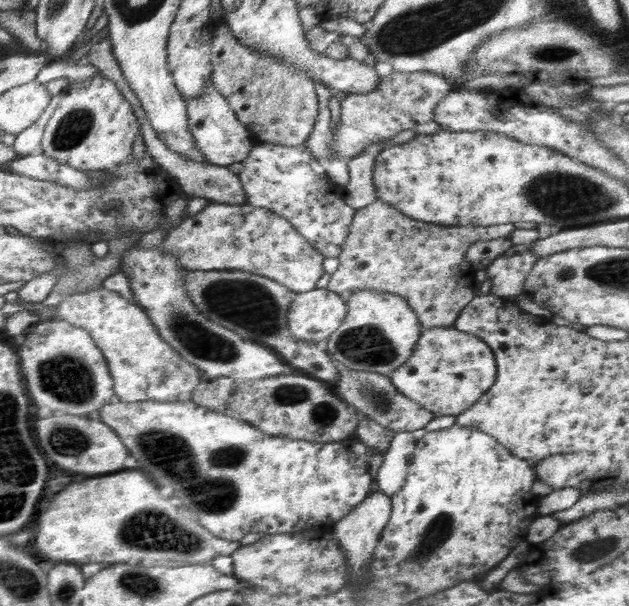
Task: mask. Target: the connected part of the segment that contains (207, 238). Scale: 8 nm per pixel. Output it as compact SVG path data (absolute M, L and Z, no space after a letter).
M246 202L242 205L238 204L226 204L226 203L210 203L205 208L203 208L197 214L190 217L185 217L184 220L179 225L176 225L169 229L169 233L163 240L161 249L165 251L170 251L175 254L175 257L179 260L179 265L184 269L189 271L194 270L243 270L251 272L251 274L256 274L265 278L270 278L282 286L286 286L288 290L298 293L306 293L308 291L314 290L316 288L316 283L325 274L323 269L323 254L320 254L293 226L284 218L283 216L277 215L275 212L268 210L264 207L252 206L252 204Z

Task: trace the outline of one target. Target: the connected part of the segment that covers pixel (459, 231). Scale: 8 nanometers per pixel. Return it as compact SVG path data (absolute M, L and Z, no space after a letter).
M375 199L372 204L355 212L348 236L344 239L341 253L337 256L339 267L330 276L326 290L345 299L352 293L366 289L397 294L406 299L406 303L416 313L417 319L425 329L434 326L450 327L465 309L466 304L475 297L474 293L479 283L480 274L474 274L473 268L466 264L466 251L480 240L509 237L514 229L514 223L492 226L444 226L422 222L402 214L383 200Z

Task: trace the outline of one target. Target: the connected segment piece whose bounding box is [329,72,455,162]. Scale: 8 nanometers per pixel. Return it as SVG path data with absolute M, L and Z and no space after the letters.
M418 72L382 76L374 90L365 93L349 93L340 102L339 118L331 129L329 151L335 159L348 160L356 157L372 144L384 142L398 132L416 128L433 120L434 109L441 100L454 90L442 75Z

